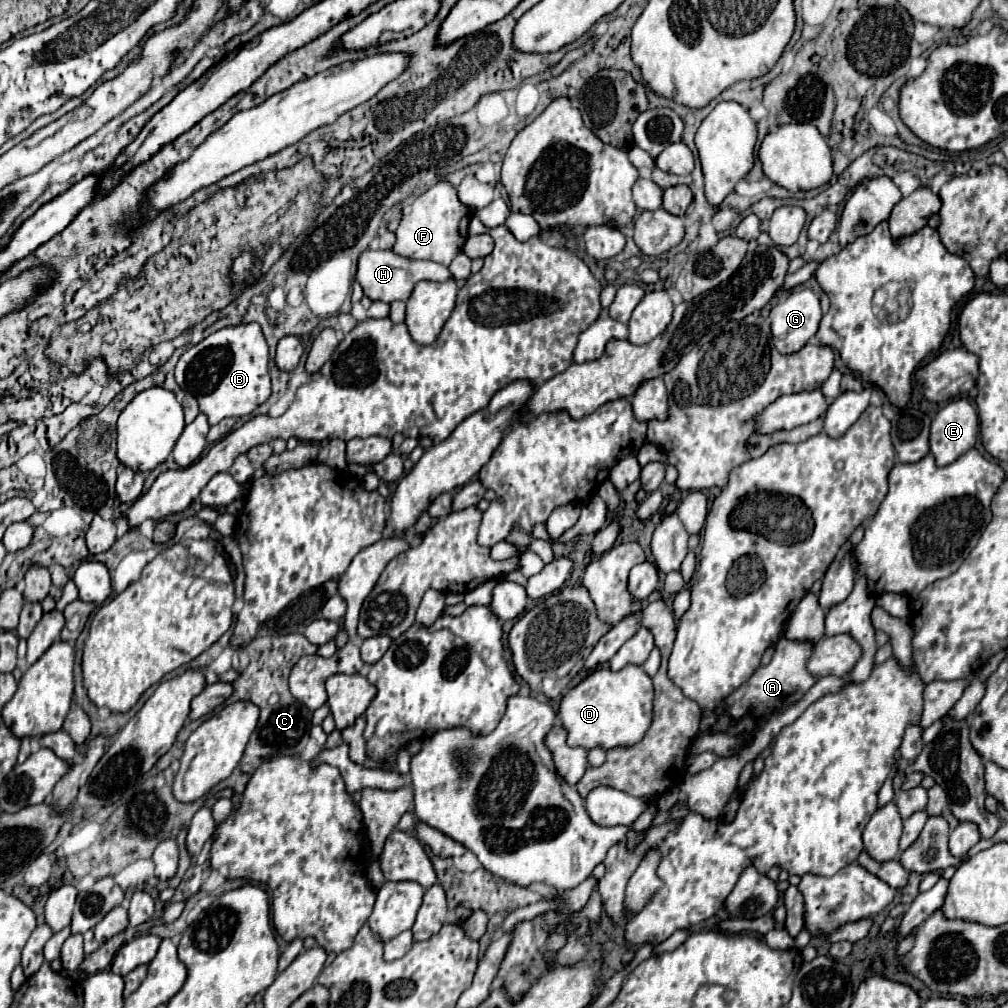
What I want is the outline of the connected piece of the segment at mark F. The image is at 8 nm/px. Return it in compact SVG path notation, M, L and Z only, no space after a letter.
M441 181L413 199L411 211L401 219L399 229L395 231L397 243L393 251L407 259L429 259L441 265L449 265L457 257L467 239L469 219L471 219L469 207L461 205L457 189L447 181Z

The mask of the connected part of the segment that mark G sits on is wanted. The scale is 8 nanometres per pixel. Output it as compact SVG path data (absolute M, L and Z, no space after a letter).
M793 289L783 301L773 305L769 318L771 319L771 331L773 331L775 349L779 353L783 353L783 355L797 353L817 333L817 327L819 327L819 321L821 321L819 297L811 289Z

